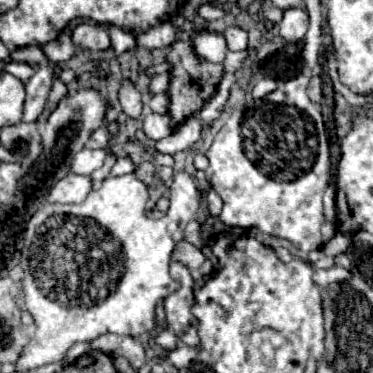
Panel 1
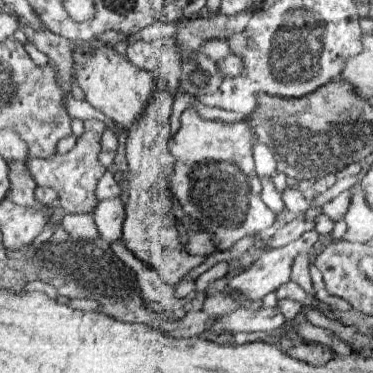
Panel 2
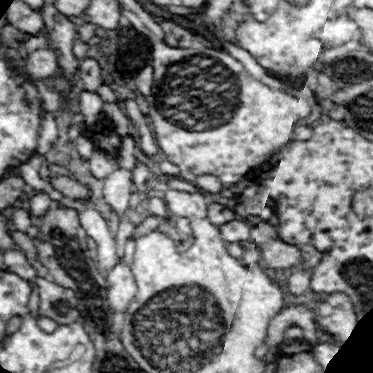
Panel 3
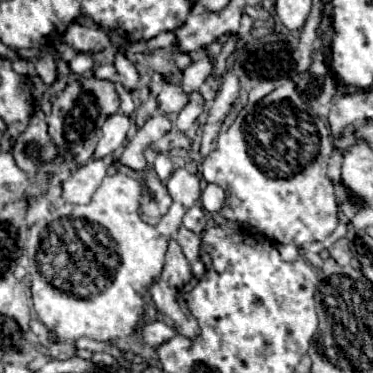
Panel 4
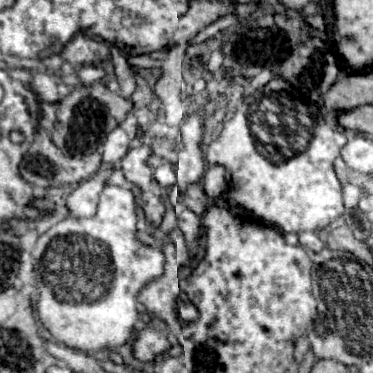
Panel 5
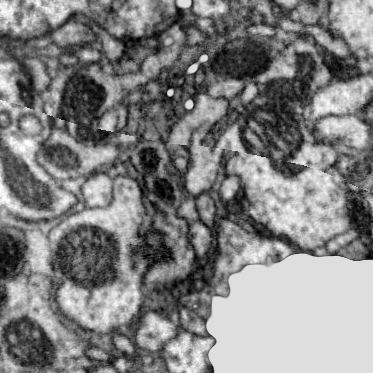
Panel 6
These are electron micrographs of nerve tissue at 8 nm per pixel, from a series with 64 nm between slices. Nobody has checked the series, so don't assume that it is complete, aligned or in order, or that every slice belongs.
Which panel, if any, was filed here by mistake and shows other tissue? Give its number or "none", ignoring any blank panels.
2

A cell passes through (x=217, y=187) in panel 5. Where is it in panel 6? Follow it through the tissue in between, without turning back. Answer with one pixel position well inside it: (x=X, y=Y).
(x=229, y=190)

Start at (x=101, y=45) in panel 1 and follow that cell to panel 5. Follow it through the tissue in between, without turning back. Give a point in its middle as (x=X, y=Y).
(x=80, y=52)

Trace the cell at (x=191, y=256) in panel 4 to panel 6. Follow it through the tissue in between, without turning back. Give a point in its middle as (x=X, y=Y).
(x=200, y=235)

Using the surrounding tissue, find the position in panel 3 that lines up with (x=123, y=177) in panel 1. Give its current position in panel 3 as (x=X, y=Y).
(x=139, y=244)

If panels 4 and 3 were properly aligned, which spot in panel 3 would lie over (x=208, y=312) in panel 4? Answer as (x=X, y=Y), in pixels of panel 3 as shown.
(x=305, y=230)

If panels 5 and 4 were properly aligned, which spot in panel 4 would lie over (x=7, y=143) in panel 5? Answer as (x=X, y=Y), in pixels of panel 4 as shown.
(x=7, y=129)

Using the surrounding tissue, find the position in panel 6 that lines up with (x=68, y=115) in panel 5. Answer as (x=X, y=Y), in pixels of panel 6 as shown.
(x=57, y=98)

